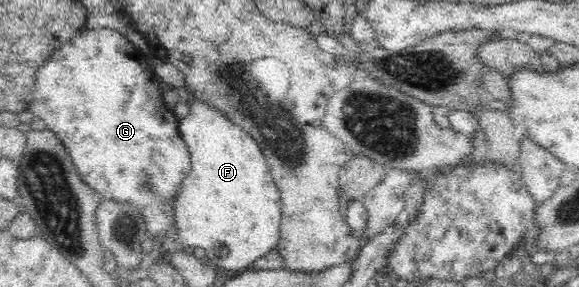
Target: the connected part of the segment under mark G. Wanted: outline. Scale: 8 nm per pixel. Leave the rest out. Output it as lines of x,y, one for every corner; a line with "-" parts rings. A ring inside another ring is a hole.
99,27
97,29
83,29
74,39
66,42
61,48
58,48
53,55
37,70
35,86
35,97
29,105
29,110
37,117
43,119
46,127
57,134
57,137
67,147
69,155
73,157
73,163
79,169
81,180
89,184
102,197
103,200
120,201
121,203
132,203
137,209
140,209
146,225
146,237
153,239
165,238
169,231
175,231
173,207
175,199
179,195
183,181
191,169
191,155
187,144
183,143
183,138
179,134
179,120
175,117
174,112
163,103
162,89
159,87
160,81
156,77
153,68
146,60
145,53
135,49
123,34
109,27

